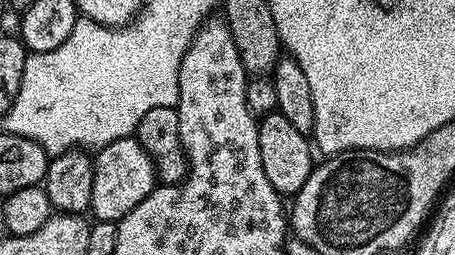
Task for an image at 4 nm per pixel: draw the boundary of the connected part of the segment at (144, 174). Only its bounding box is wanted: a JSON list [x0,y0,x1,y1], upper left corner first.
[90,135,158,221]

